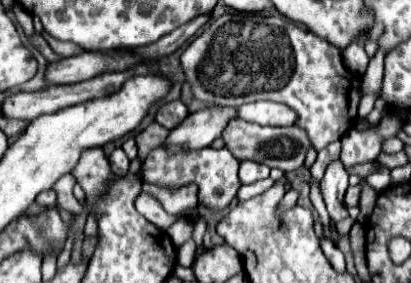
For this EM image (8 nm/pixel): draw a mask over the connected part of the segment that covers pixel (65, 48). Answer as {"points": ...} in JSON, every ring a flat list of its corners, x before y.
{"points":[[45,34,45,40,47,40,49,46,53,48,53,52,61,54,63,58,69,58,69,56,75,56,75,54,83,54,83,52,85,52,85,50,79,48,77,44,71,44,71,42,59,42,59,40,51,38,49,34]]}

